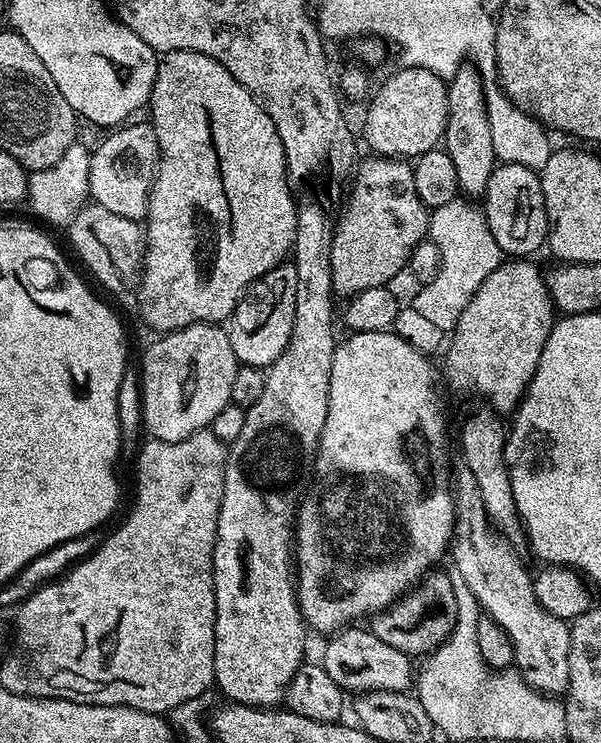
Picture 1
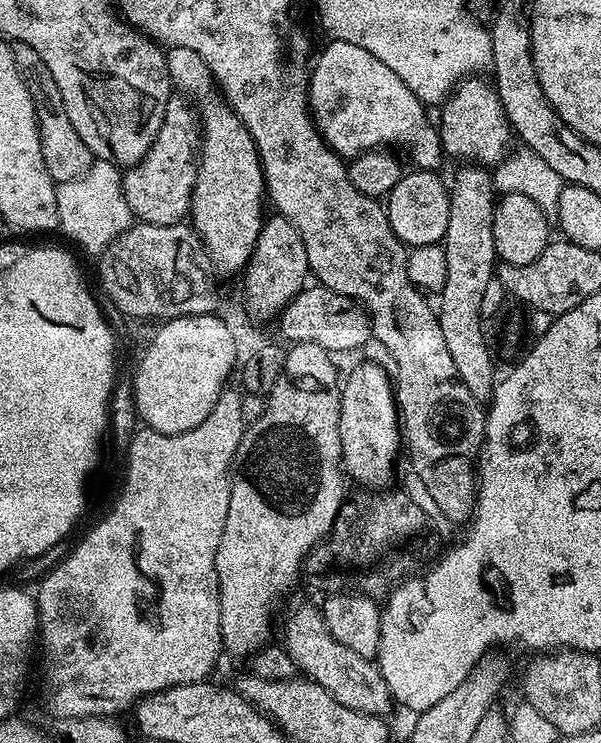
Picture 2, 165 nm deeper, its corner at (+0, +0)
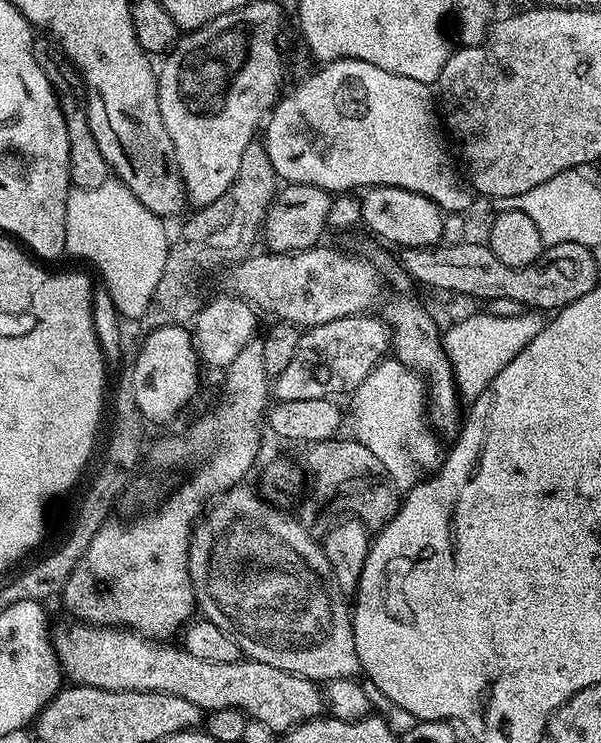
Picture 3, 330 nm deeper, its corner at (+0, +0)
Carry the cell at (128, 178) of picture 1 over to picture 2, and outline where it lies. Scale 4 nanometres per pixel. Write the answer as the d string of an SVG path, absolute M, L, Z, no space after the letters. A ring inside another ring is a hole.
M179 98L169 100L164 121L150 150L122 176L124 197L137 221L166 226L181 223L189 215L198 163L194 145L199 143L201 136L202 124L197 113L191 112Z

